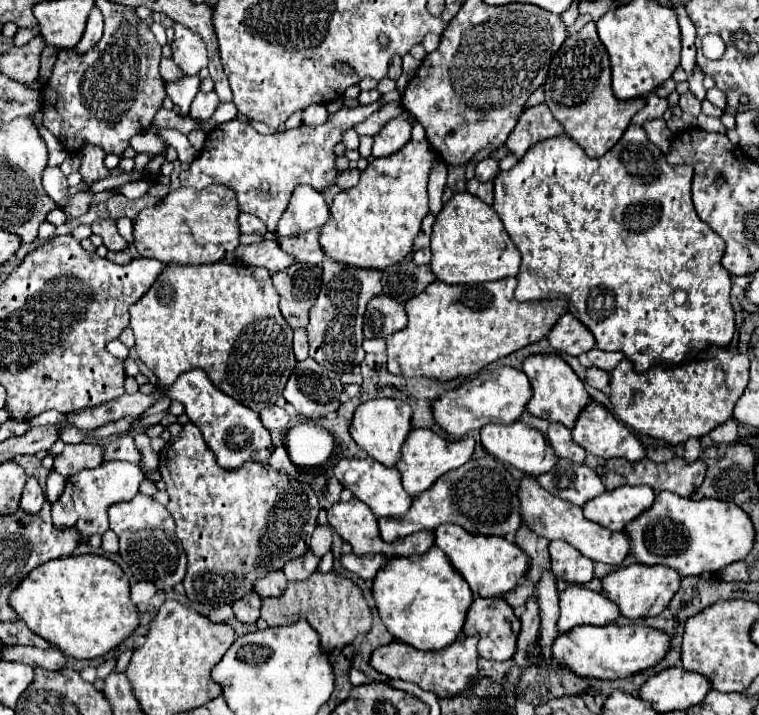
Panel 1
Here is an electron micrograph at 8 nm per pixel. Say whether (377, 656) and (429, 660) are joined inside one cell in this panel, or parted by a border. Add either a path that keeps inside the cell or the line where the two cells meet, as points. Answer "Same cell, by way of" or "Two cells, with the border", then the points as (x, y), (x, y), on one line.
Same cell, by way of (378, 660)

